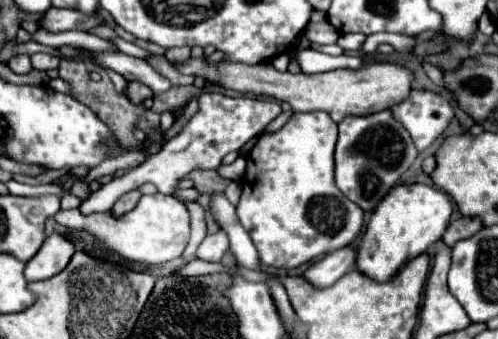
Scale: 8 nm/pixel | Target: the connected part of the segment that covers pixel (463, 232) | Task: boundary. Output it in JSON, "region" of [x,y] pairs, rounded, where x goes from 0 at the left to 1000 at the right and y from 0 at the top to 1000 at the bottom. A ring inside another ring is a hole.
{"region":[[[928,637],[928,643],[912,649],[912,655],[900,667],[900,678],[896,678],[896,690],[892,690],[892,720],[912,726],[920,708],[944,702],[944,696],[956,690],[964,673],[968,673],[968,649],[964,649],[964,643]]]}

